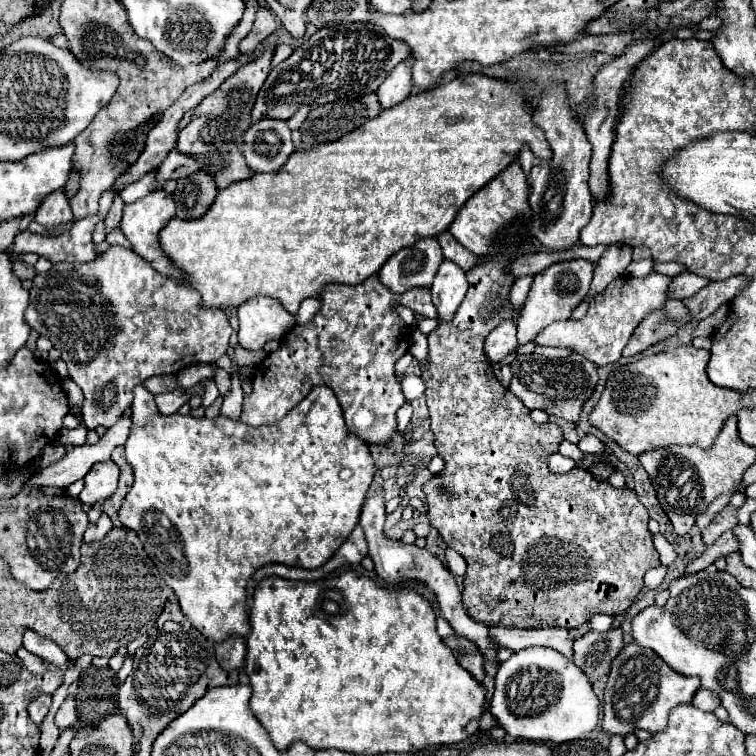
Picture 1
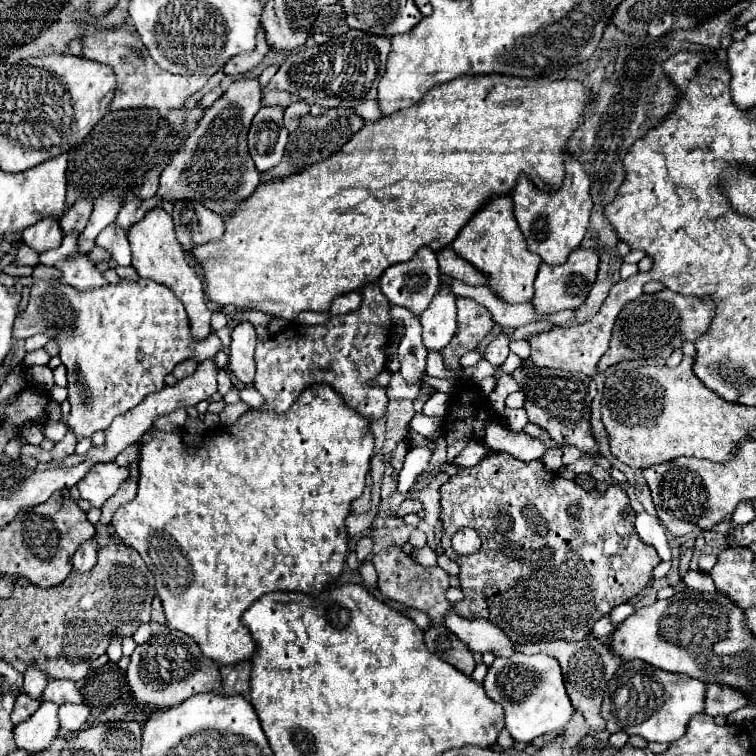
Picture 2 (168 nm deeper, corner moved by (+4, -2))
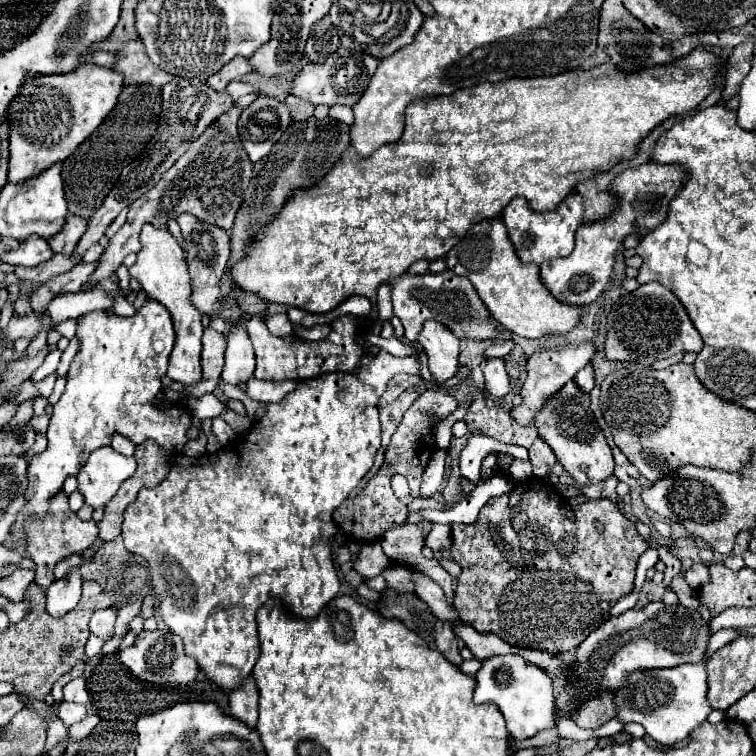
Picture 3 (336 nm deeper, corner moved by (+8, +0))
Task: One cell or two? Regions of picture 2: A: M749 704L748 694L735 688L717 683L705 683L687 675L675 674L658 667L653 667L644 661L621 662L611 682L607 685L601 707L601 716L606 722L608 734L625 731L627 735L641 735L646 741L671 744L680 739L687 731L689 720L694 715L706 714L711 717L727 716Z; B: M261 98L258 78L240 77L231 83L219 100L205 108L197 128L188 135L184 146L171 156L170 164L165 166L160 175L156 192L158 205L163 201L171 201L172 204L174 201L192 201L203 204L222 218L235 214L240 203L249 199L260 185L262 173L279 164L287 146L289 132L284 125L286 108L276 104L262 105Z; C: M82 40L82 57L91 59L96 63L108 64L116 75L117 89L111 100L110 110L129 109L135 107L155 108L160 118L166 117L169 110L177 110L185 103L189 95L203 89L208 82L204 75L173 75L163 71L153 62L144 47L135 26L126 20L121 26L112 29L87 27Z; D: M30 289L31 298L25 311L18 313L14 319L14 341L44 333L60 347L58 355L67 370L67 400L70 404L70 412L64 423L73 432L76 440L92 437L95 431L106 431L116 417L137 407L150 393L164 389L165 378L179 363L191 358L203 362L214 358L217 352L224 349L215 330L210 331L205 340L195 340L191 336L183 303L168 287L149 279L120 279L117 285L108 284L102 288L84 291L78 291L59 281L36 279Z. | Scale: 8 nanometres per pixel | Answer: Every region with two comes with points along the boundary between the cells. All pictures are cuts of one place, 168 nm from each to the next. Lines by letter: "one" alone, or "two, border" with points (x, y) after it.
A: two, border (708, 683), (703, 698), (704, 713)
B: two, border (262, 105), (252, 117), (247, 132), (247, 149), (255, 168), (261, 174)
C: one
D: one

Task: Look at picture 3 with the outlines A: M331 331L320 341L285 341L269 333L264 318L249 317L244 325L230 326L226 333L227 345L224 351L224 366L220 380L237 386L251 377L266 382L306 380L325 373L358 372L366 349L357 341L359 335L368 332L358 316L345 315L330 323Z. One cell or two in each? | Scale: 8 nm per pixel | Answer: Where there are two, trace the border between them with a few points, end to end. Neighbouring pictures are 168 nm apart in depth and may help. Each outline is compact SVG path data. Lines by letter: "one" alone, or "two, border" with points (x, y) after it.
A: two, border (243, 325), (250, 338), (255, 355), (254, 375)

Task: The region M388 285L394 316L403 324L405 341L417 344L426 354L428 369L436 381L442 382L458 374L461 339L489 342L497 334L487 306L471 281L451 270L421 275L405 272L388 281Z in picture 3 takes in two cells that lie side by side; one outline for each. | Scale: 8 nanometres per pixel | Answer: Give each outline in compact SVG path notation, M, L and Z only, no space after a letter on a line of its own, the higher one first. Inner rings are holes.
M451 270L421 275L405 272L388 281L388 285L394 316L397 316L403 324L406 342L416 342L419 330L427 320L440 321L460 340L469 338L489 342L497 334L487 306L481 301L471 281L466 277L455 275Z
M425 321L415 344L426 354L428 369L436 381L442 382L458 374L460 339L443 323Z

